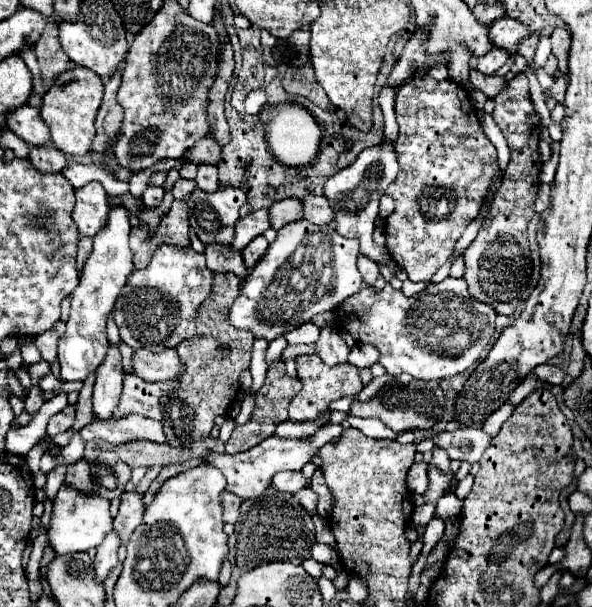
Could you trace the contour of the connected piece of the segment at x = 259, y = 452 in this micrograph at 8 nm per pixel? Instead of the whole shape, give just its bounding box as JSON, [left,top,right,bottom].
[202,425,342,499]

